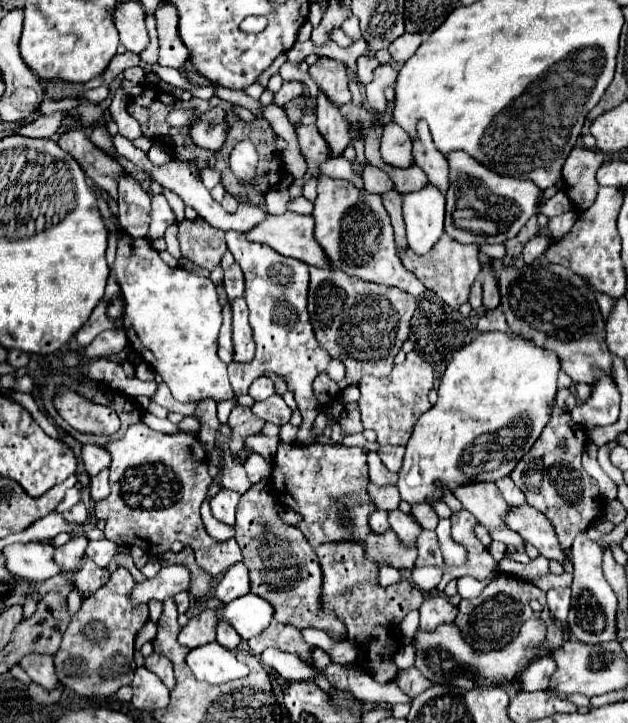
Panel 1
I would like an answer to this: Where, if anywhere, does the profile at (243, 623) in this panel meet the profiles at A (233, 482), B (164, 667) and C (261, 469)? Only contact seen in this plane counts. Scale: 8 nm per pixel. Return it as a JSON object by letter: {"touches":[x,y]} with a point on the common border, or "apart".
{"A":"apart","B":"apart","C":"apart"}

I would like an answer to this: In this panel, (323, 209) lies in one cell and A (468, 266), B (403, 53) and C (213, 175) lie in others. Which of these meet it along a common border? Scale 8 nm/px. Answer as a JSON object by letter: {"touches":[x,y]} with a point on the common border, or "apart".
{"A":{"touches":[409,270]},"B":"apart","C":"apart"}

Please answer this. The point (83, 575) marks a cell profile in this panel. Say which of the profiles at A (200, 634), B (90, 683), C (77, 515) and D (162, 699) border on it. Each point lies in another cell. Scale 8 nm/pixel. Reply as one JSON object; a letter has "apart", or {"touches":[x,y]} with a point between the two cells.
{"A":"apart","B":{"touches":[101,586]},"C":"apart","D":"apart"}

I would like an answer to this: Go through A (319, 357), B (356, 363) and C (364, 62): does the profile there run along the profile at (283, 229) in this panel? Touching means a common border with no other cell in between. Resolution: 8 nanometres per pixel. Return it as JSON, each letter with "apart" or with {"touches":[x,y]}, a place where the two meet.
{"A":{"touches":[276,251]},"B":{"touches":[320,268]},"C":"apart"}

